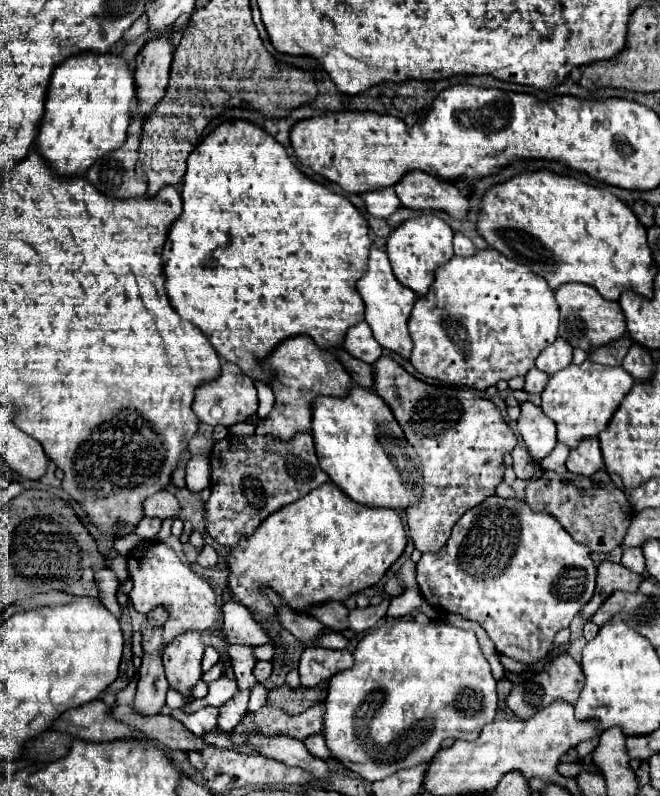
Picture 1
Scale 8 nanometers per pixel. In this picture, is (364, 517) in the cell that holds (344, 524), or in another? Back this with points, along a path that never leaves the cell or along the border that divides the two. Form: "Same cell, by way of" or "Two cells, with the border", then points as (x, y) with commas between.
Same cell, by way of (355, 522)

